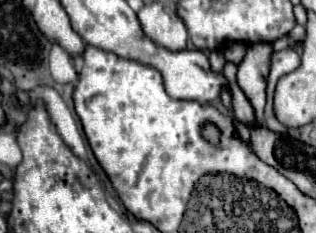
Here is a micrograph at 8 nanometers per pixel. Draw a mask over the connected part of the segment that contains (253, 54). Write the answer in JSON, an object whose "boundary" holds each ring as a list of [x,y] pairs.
{"boundary":[[[254,43],[248,45],[244,61],[238,65],[238,85],[250,97],[250,103],[256,109],[256,125],[264,123],[264,103],[266,103],[266,77],[270,69],[272,45]]]}

